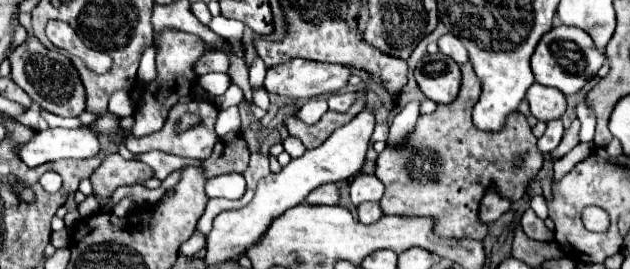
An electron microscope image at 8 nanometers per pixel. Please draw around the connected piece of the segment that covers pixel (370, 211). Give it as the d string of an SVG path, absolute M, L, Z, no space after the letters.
M365 202L365 204L357 206L357 212L359 212L359 220L363 224L373 224L373 222L377 222L383 216L379 204L373 204L373 202Z

